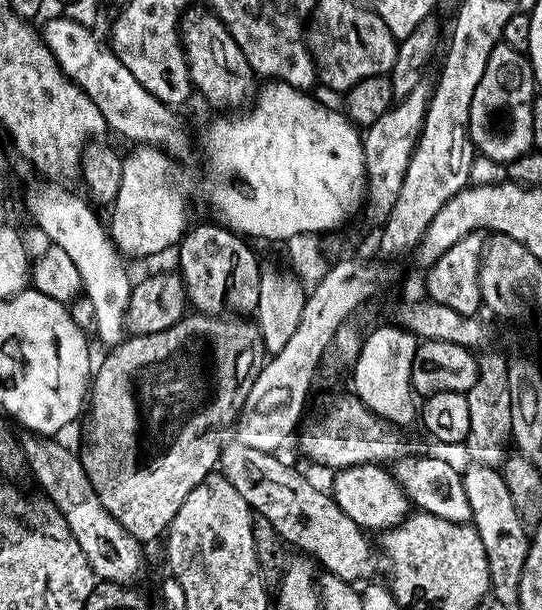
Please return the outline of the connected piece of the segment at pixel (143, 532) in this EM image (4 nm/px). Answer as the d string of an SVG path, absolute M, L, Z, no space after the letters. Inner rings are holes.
M191 312L165 332L128 337L107 354L89 383L87 439L78 456L105 512L140 544L148 544L166 535L185 496L216 469L221 441L215 426L227 426L231 421L232 425L242 415L253 380L265 361L262 334L251 320Z

